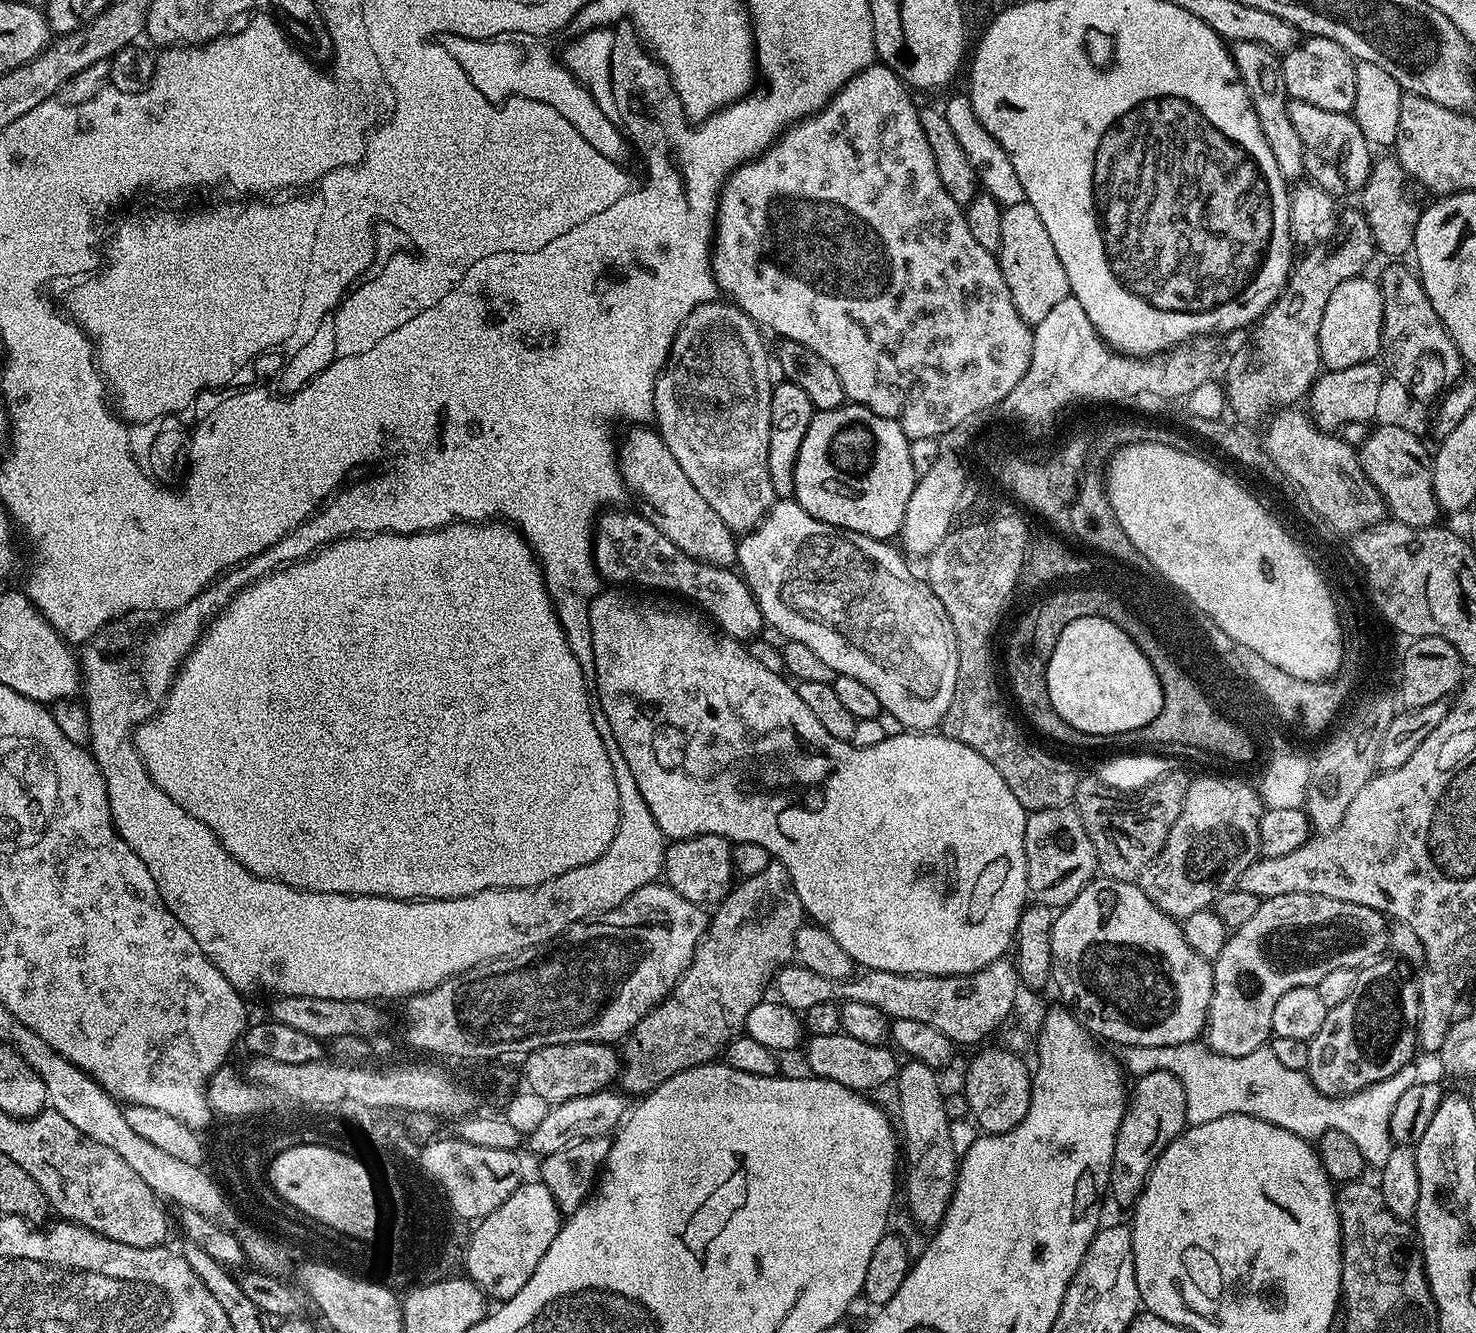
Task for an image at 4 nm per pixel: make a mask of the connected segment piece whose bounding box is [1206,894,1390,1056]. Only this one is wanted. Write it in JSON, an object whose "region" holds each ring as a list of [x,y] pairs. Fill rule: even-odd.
{"region":[[[1278,894],[1278,898],[1261,900],[1258,911],[1245,924],[1234,929],[1228,937],[1226,946],[1222,946],[1222,954],[1218,954],[1218,958],[1212,964],[1214,994],[1210,1000],[1210,1010],[1208,1011],[1208,1026],[1206,1029],[1207,1047],[1219,1054],[1219,1056],[1245,1056],[1246,1054],[1254,1054],[1254,1050],[1265,1047],[1266,1041],[1273,1035],[1272,1019],[1274,1018],[1274,1006],[1278,1006],[1278,998],[1282,998],[1282,994],[1286,994],[1286,990],[1315,988],[1316,984],[1322,982],[1322,978],[1326,978],[1326,974],[1331,974],[1333,970],[1346,970],[1347,968],[1359,970],[1365,964],[1371,964],[1373,960],[1381,959],[1389,951],[1389,948],[1390,920],[1389,917],[1385,916],[1377,908],[1358,906],[1354,902],[1338,902],[1338,898],[1326,898],[1322,894]]]}

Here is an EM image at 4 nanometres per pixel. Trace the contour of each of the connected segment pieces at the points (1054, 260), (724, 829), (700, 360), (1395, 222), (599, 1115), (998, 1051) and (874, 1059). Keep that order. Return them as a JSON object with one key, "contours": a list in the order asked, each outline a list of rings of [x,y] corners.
{"contours":[[[[1025,202],[1005,208],[1001,220],[998,259],[1002,278],[1006,278],[1006,286],[1010,286],[1010,298],[1014,298],[1018,314],[1028,325],[1034,326],[1046,318],[1057,302],[1070,295],[1066,270],[1062,270],[1062,258],[1058,258],[1058,250],[1054,250],[1054,242],[1050,242],[1050,234],[1034,206]]],[[[636,590],[600,591],[592,600],[592,605],[590,606],[590,634],[594,642],[595,699],[602,702],[602,710],[606,714],[606,718],[610,718],[610,726],[614,729],[614,738],[618,738],[618,746],[622,749],[622,754],[626,757],[626,763],[630,765],[630,771],[634,774],[634,782],[638,782],[638,790],[642,790],[642,798],[646,798],[646,806],[650,806],[650,814],[654,814],[654,822],[658,822],[662,834],[669,841],[689,840],[695,836],[714,834],[736,844],[754,842],[758,846],[762,846],[772,855],[775,863],[786,866],[786,870],[792,879],[794,890],[802,902],[805,913],[815,923],[819,924],[821,928],[825,928],[830,934],[830,938],[834,938],[834,942],[838,942],[838,946],[842,946],[842,950],[846,950],[846,954],[859,958],[859,967],[864,970],[900,972],[903,976],[969,976],[971,972],[982,970],[986,966],[993,964],[995,960],[1001,959],[1007,953],[1004,951],[1007,948],[1009,951],[1013,947],[1019,918],[1030,900],[1028,879],[1026,878],[1026,850],[1024,849],[1028,812],[1018,802],[1018,798],[1014,798],[1014,794],[1010,791],[1010,786],[1006,786],[1006,782],[1002,782],[1002,774],[998,774],[998,770],[994,770],[994,766],[990,766],[990,762],[986,762],[986,758],[982,758],[982,754],[970,750],[970,746],[962,746],[962,742],[954,742],[949,736],[943,734],[917,734],[912,730],[901,731],[899,733],[901,736],[890,734],[882,742],[878,742],[878,746],[866,746],[865,748],[856,748],[849,741],[834,738],[834,734],[827,732],[822,726],[822,722],[818,722],[818,718],[814,718],[814,714],[802,702],[802,698],[798,698],[795,687],[779,671],[776,673],[774,669],[767,668],[758,657],[751,656],[744,649],[747,647],[741,641],[735,640],[732,636],[725,636],[723,632],[713,627],[695,607],[689,606],[679,599],[669,598],[664,594],[641,594]]],[[[720,303],[699,304],[684,320],[672,344],[672,365],[665,367],[657,377],[652,411],[660,437],[666,442],[670,454],[678,458],[678,466],[686,470],[686,478],[694,482],[698,494],[710,502],[718,518],[722,518],[732,532],[747,534],[760,527],[778,499],[774,494],[774,485],[770,483],[768,465],[770,398],[774,379],[772,368],[768,365],[768,348],[764,345],[765,333],[760,325],[755,324],[734,303]]],[[[1384,154],[1384,156],[1373,163],[1368,181],[1358,193],[1360,199],[1359,207],[1364,213],[1366,222],[1372,231],[1372,243],[1377,249],[1380,248],[1388,258],[1404,258],[1413,251],[1416,242],[1416,227],[1420,221],[1422,211],[1421,205],[1416,205],[1416,200],[1412,197],[1412,192],[1408,189],[1410,177],[1405,172],[1400,161],[1395,155]]],[[[607,1088],[553,1105],[538,1124],[537,1130],[527,1135],[526,1146],[529,1146],[538,1156],[552,1155],[585,1140],[599,1139],[613,1133],[625,1119],[628,1105],[626,1106],[627,1099],[623,1093],[612,1091]]],[[[1005,1046],[999,1048],[981,1047],[976,1057],[968,1064],[968,1069],[964,1072],[964,1096],[968,1099],[968,1108],[972,1111],[972,1116],[976,1119],[979,1131],[984,1134],[999,1134],[1008,1132],[1011,1128],[1017,1128],[1030,1106],[1032,1097],[1032,1072],[1024,1065],[1025,1057],[1013,1052]]],[[[835,1032],[832,1035],[809,1037],[804,1051],[806,1050],[806,1062],[811,1070],[809,1073],[813,1077],[836,1081],[859,1092],[871,1092],[874,1088],[895,1081],[899,1072],[900,1062],[887,1048],[889,1047],[885,1045],[861,1042],[843,1032]]]]}

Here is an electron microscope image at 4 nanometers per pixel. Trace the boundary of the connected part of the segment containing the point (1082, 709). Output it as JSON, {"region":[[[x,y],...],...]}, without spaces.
{"region":[[[1083,616],[1066,626],[1058,638],[1054,652],[1046,660],[1045,680],[1048,683],[1049,703],[1070,726],[1086,734],[1116,735],[1134,731],[1158,718],[1163,710],[1163,692],[1156,671],[1150,666],[1146,654],[1114,622],[1095,616]]]}

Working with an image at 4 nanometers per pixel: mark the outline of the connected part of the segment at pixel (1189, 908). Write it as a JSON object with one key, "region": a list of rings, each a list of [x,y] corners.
{"region":[[[1200,776],[1197,780],[1196,777],[1189,779],[1182,810],[1174,826],[1170,826],[1170,834],[1162,850],[1138,878],[1140,889],[1146,894],[1146,898],[1150,898],[1150,902],[1158,906],[1158,910],[1177,922],[1183,922],[1198,910],[1212,908],[1222,893],[1239,885],[1242,870],[1249,868],[1260,856],[1258,826],[1261,811],[1259,791],[1247,779],[1235,780],[1232,776]]]}

